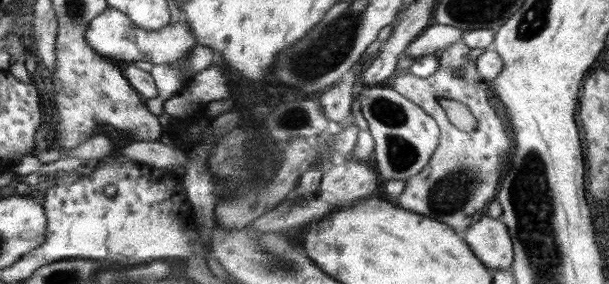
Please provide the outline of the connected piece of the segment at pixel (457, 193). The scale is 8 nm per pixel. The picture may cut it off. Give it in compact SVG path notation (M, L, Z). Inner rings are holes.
M461 41L456 44L450 44L446 48L443 48L442 55L439 59L439 70L432 76L425 79L420 79L408 71L401 71L394 74L392 77L386 80L385 85L394 88L396 92L407 96L416 105L420 105L422 111L430 115L439 126L441 130L438 146L432 153L428 164L422 168L422 170L414 176L407 178L407 183L404 190L395 199L395 203L403 209L415 212L432 220L438 220L443 222L454 229L454 232L463 239L468 232L469 226L472 224L472 216L476 212L484 212L485 208L489 205L489 202L495 199L499 189L499 183L504 173L509 168L510 160L510 148L512 148L512 142L506 133L506 126L500 119L498 114L494 112L488 98L490 98L490 84L485 81L480 73L477 71L476 60L471 60L470 47L464 45ZM461 70L461 76L454 78L452 72ZM439 98L447 98L448 100L457 100L458 102L466 105L470 109L471 114L475 116L476 122L478 122L477 129L474 132L464 133L457 126L454 126L447 117L446 112L441 109L438 102Z

